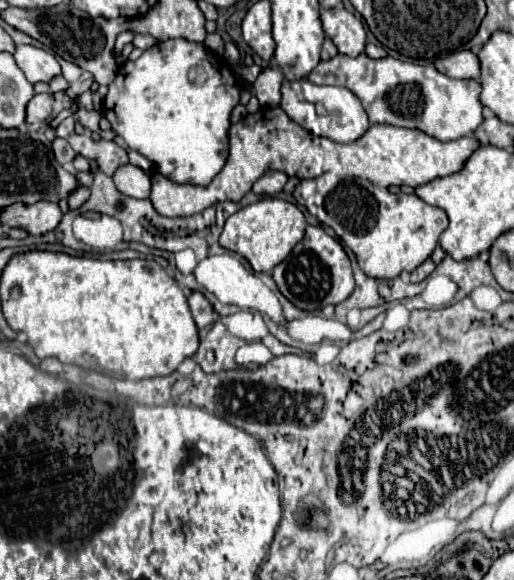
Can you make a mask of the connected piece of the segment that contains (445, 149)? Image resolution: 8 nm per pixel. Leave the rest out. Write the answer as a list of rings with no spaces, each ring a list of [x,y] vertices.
[[[261,108],[255,114],[245,116],[229,130],[229,158],[221,174],[213,178],[209,186],[175,184],[165,176],[151,174],[151,202],[163,216],[193,216],[213,204],[231,200],[239,202],[247,194],[257,178],[265,170],[275,168],[287,176],[315,178],[323,172],[335,172],[339,176],[361,176],[377,186],[411,186],[417,188],[435,178],[459,172],[469,156],[479,148],[475,136],[465,136],[453,142],[439,142],[421,130],[397,128],[373,124],[367,134],[351,144],[339,144],[323,136],[315,136],[309,130],[295,124],[281,108]]]

